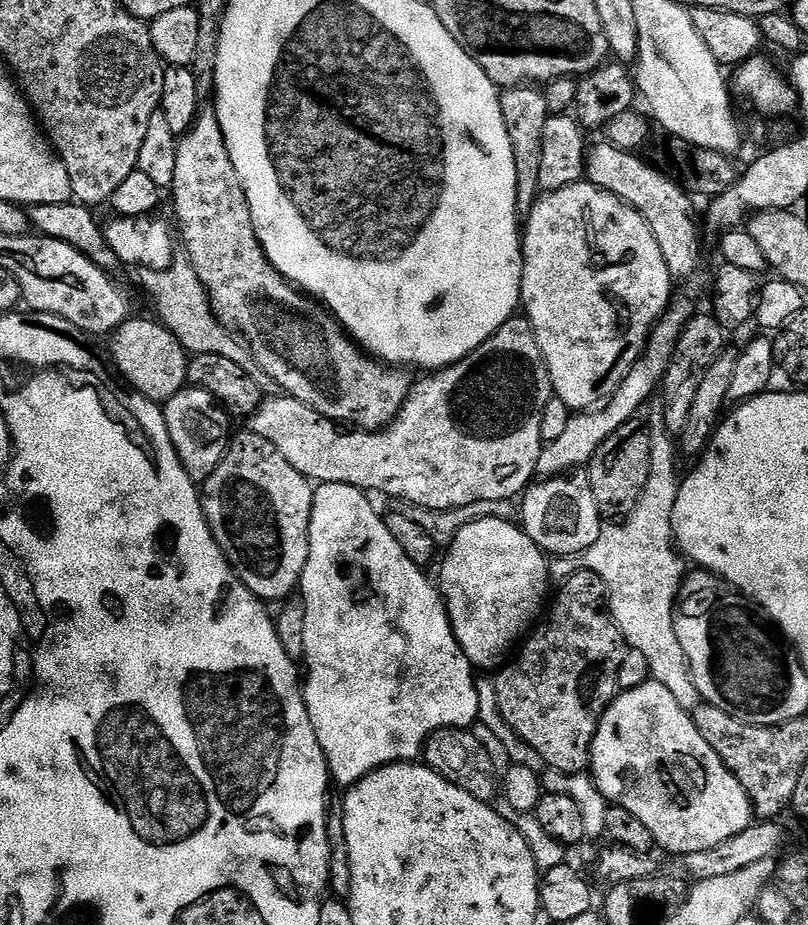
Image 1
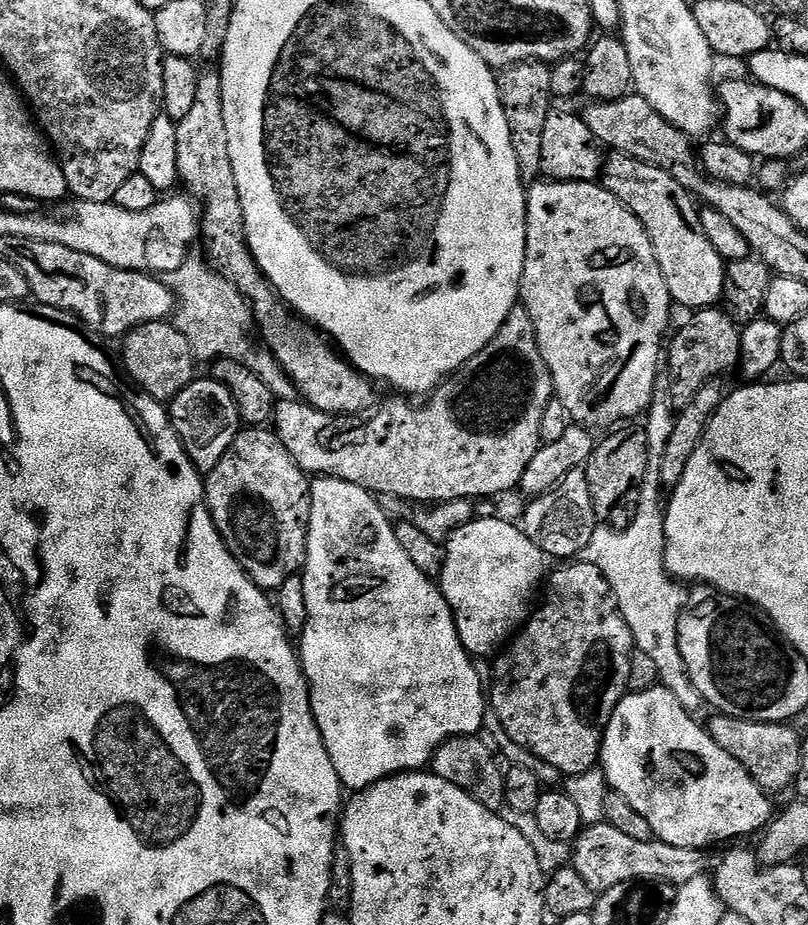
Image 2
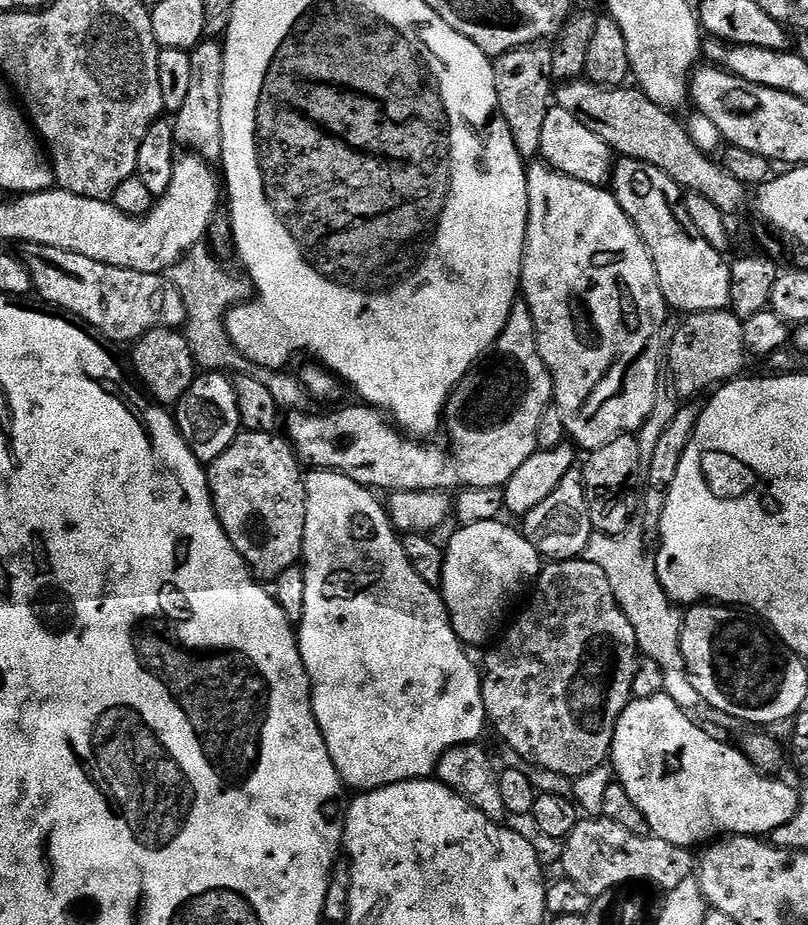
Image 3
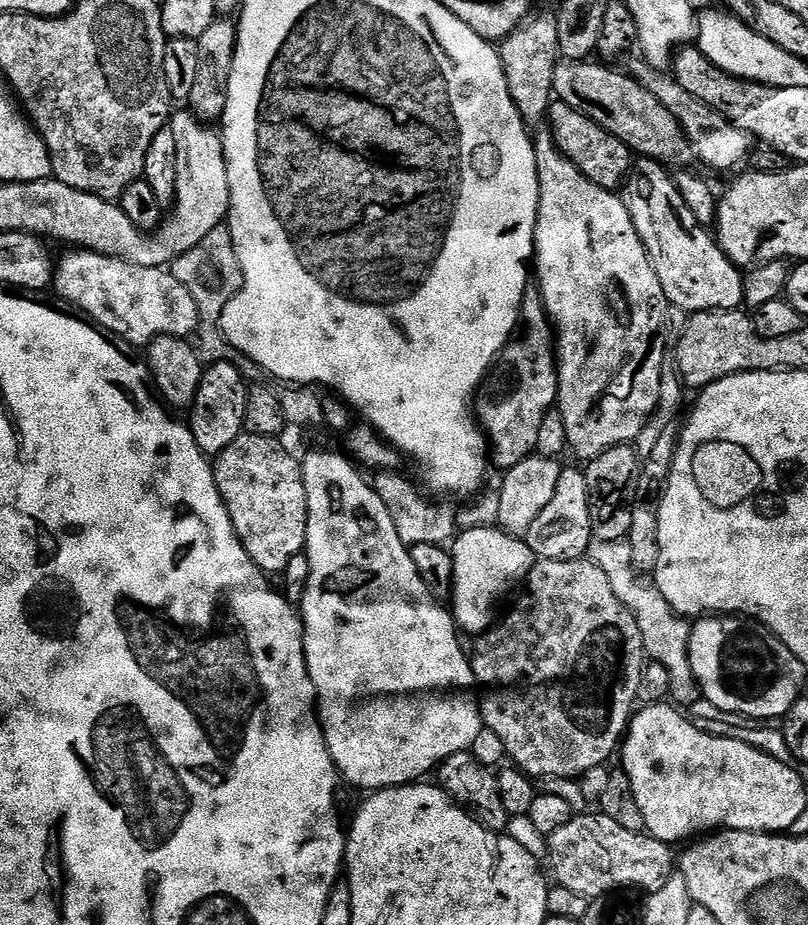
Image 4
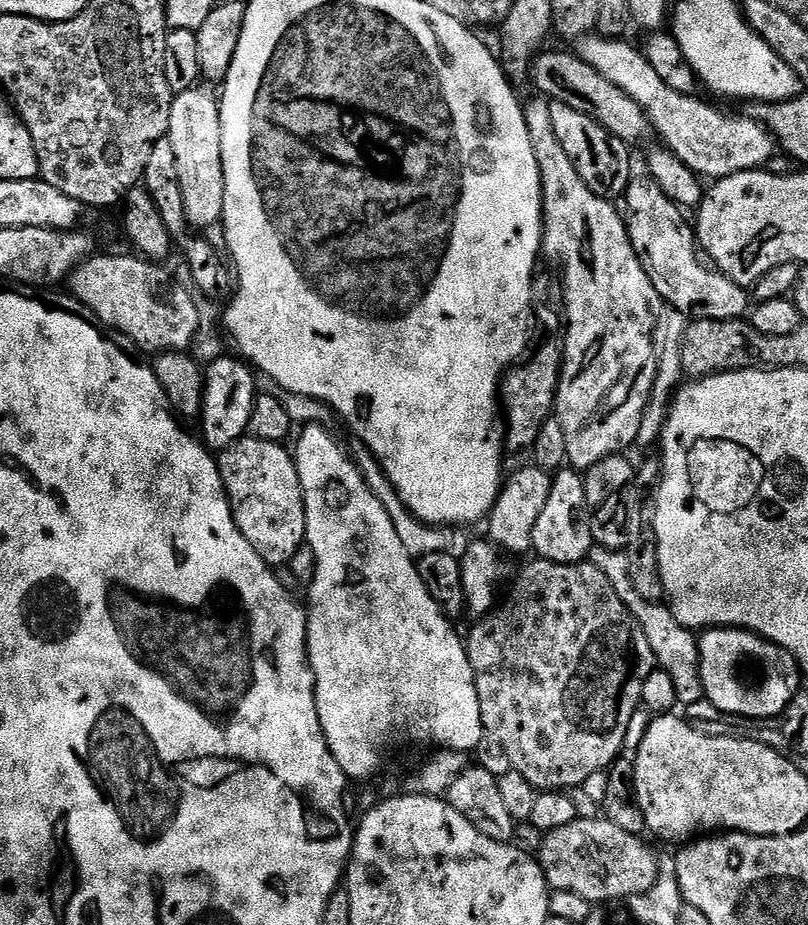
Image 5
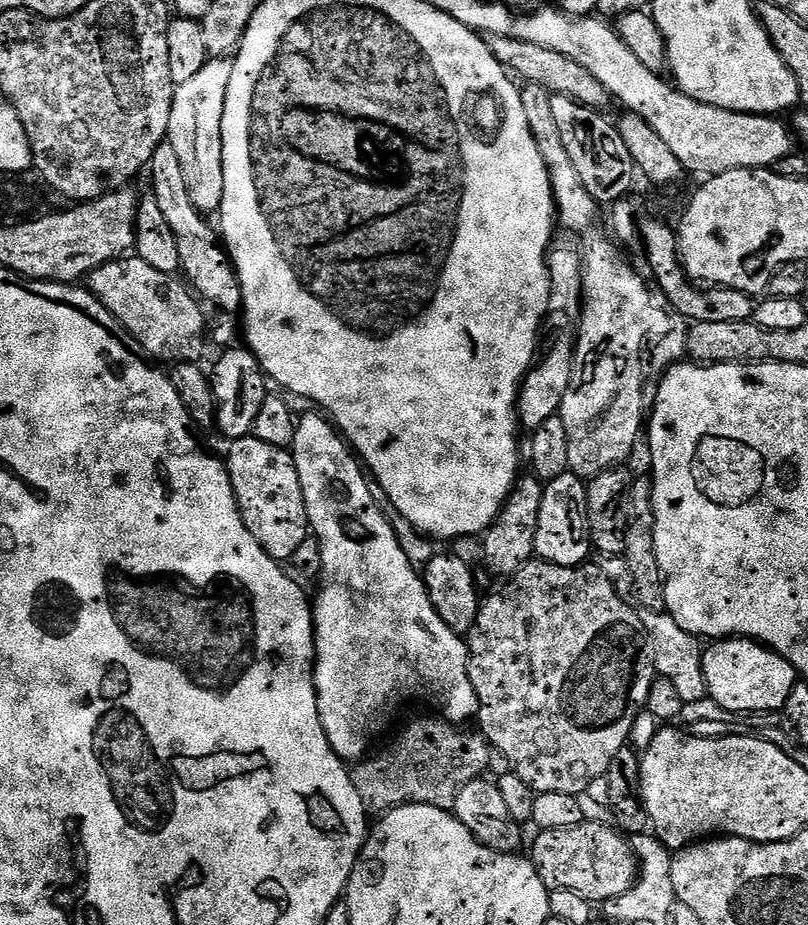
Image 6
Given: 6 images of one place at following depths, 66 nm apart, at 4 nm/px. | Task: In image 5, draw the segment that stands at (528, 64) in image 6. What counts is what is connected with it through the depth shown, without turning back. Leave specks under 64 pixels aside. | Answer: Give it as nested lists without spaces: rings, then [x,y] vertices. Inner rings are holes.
[[[544,50],[532,61],[530,73],[531,83],[536,83],[535,91],[549,101],[557,104],[565,104],[598,122],[610,134],[624,141],[629,146],[635,146],[639,140],[644,140],[653,131],[652,123],[648,121],[648,115],[610,78],[602,78],[594,66],[582,62],[579,56],[568,52],[548,52]]]

